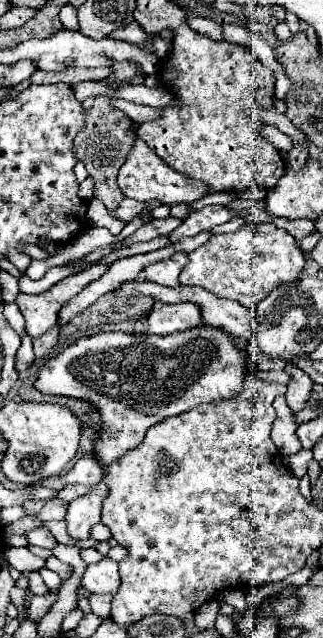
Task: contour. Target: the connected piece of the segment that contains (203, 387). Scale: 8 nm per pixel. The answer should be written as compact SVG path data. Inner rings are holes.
M198 325L192 329L184 329L166 337L158 335L138 335L138 333L96 333L90 337L82 337L76 343L68 345L62 353L48 359L46 365L38 369L34 387L44 395L62 395L86 401L96 407L100 413L100 425L98 425L98 437L94 441L94 457L98 465L102 467L102 479L92 487L90 493L86 493L80 499L74 499L66 513L68 533L74 539L90 539L92 525L100 523L100 511L102 501L108 495L108 487L104 483L104 475L108 471L108 465L124 457L130 449L138 447L150 427L156 423L186 413L192 407L198 407L202 403L216 403L216 401L228 401L238 397L244 391L244 383L250 377L248 371L248 357L242 347L232 343L232 335L220 327L212 325Z

